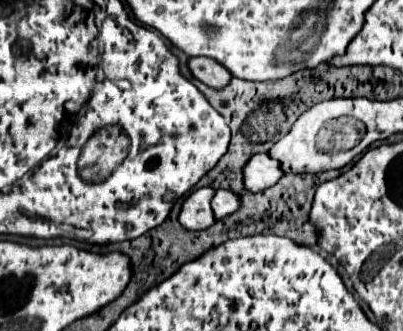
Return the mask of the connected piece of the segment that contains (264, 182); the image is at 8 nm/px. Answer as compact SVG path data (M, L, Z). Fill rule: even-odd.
M255 154L243 168L243 184L249 192L261 192L271 188L283 176L277 160L269 158L269 154Z

